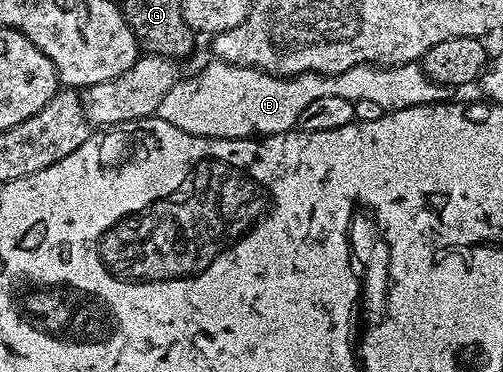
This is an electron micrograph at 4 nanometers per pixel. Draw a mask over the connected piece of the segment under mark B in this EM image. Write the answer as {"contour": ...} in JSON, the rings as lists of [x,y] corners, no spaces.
{"contour":[[[211,60],[196,78],[180,77],[176,80],[173,88],[165,92],[165,100],[161,100],[157,116],[202,138],[250,138],[284,134],[286,130],[296,129],[301,112],[321,96],[343,96],[350,102],[370,100],[381,104],[386,112],[445,102],[452,94],[452,87],[435,83],[422,65],[414,62],[386,68],[364,64],[334,76],[296,74],[294,78],[281,78],[253,66],[231,66],[228,62]]]}

